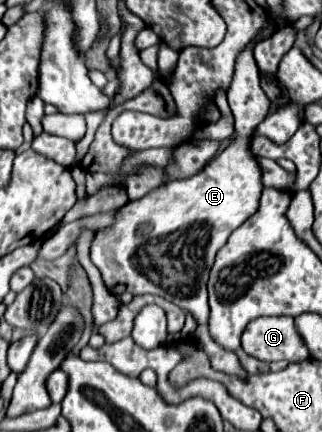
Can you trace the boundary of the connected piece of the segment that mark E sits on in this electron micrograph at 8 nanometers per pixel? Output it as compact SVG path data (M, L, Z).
M270 19L252 45L248 45L236 59L236 73L228 87L228 103L234 115L234 143L196 173L196 177L170 181L168 185L152 189L146 197L118 207L112 225L94 235L90 259L98 267L108 293L116 299L126 291L134 295L160 295L174 301L178 307L184 307L198 325L208 325L210 307L206 281L214 255L226 243L228 235L256 213L262 193L260 169L250 153L248 139L256 125L266 117L272 103L260 87L260 69L254 61L254 47L258 41L274 35L276 29L280 29L280 21Z

